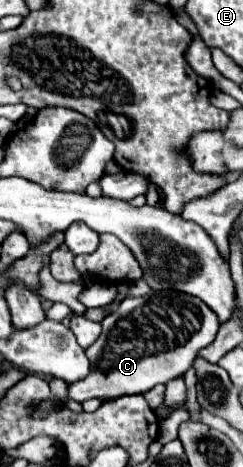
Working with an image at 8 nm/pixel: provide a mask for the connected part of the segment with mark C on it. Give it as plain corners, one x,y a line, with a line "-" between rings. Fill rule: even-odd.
151,291
143,297
127,297
101,325
103,331
97,343
85,349
93,371
69,385
69,397
79,403
93,397
117,399
147,393
157,383
181,377
193,365
197,351
207,347
219,331
217,315
201,299
177,291

